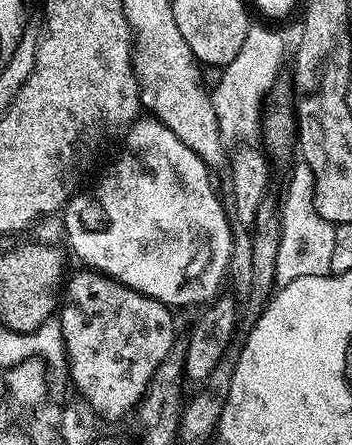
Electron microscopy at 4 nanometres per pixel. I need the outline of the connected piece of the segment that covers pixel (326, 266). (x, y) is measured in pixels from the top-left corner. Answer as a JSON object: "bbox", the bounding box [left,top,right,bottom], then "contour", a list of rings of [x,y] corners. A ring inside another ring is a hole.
{"bbox":[274,160,336,285],"contour":[[[297,160],[284,193],[284,202],[279,202],[280,238],[278,239],[277,261],[274,263],[275,284],[288,285],[294,279],[306,275],[319,277],[330,274],[330,258],[334,252],[336,225],[319,217],[312,206],[313,175],[303,160]]]}

